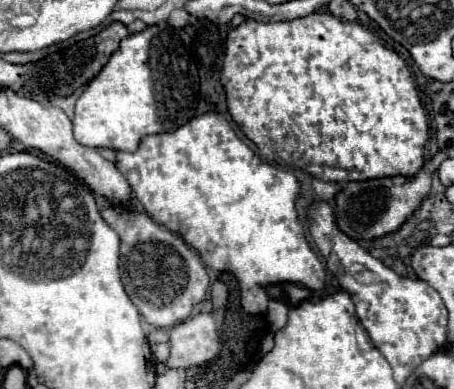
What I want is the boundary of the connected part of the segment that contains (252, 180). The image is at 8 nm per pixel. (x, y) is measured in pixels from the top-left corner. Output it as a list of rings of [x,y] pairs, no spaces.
[[[205,112],[201,116],[195,116],[191,118],[185,126],[177,128],[175,132],[165,132],[165,134],[149,134],[141,140],[139,148],[135,152],[115,152],[115,166],[119,168],[119,172],[127,178],[129,186],[133,188],[137,200],[143,204],[145,212],[155,220],[155,222],[161,222],[165,228],[173,230],[175,234],[181,234],[181,238],[193,246],[199,254],[201,254],[201,260],[213,268],[213,270],[227,270],[231,272],[237,282],[239,282],[239,294],[241,294],[241,306],[245,312],[249,314],[265,314],[267,312],[267,302],[269,302],[269,296],[267,296],[267,288],[273,286],[273,284],[279,284],[279,282],[301,282],[305,284],[307,288],[311,290],[319,290],[321,288],[321,260],[317,258],[317,254],[313,252],[313,248],[309,246],[309,242],[305,240],[305,230],[303,230],[303,224],[297,216],[297,210],[295,210],[295,204],[297,204],[297,196],[301,192],[301,184],[297,182],[297,178],[291,174],[291,172],[285,172],[285,170],[279,170],[271,164],[267,164],[265,160],[261,160],[237,134],[235,130],[231,128],[231,124],[225,120],[223,114],[215,114],[215,112]]]

